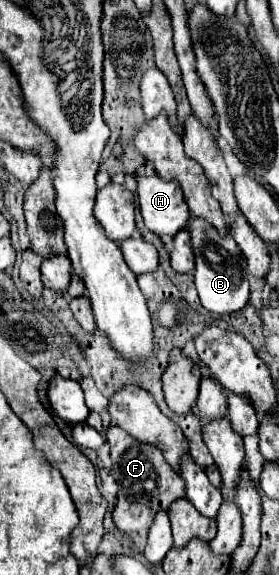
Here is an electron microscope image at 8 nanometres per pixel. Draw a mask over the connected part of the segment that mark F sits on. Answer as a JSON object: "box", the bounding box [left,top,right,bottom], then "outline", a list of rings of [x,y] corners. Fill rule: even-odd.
{"box":[106,427,184,533],"outline":[[[112,427],[106,431],[106,441],[110,445],[112,459],[112,475],[118,483],[118,503],[114,507],[114,523],[122,533],[138,533],[142,529],[150,529],[152,519],[158,509],[170,511],[170,505],[184,497],[184,481],[176,471],[164,461],[162,453],[154,445],[146,445],[136,441],[132,435],[124,433],[120,427]]]}

